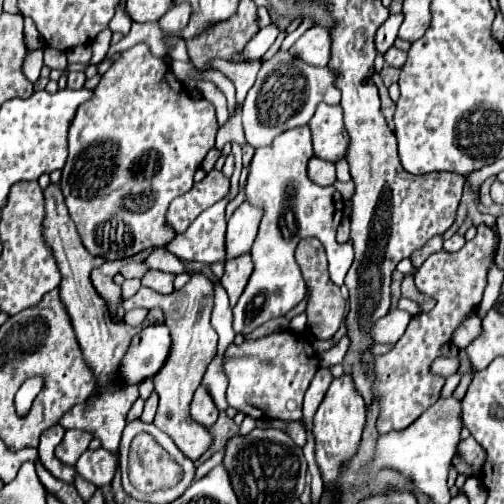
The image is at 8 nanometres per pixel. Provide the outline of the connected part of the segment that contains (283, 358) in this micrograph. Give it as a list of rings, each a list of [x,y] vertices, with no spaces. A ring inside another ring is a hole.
[[[275,332],[261,340],[247,340],[241,346],[231,344],[225,354],[225,374],[229,378],[227,402],[239,412],[259,420],[301,420],[303,396],[319,370],[319,356],[311,342],[295,332]]]

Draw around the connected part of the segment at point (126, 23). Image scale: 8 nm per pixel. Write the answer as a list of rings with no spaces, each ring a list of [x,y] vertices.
[[[117,6],[117,10],[115,10],[115,16],[111,18],[111,22],[109,22],[109,28],[113,30],[113,32],[123,32],[123,34],[127,34],[129,32],[129,28],[131,28],[131,18],[129,18],[129,14],[125,12],[125,8],[123,6]]]

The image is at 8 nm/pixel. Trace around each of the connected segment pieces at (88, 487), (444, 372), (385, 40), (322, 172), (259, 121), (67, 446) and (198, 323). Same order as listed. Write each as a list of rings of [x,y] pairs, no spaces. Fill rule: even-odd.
[[[75,474],[75,488],[77,488],[77,492],[79,492],[79,496],[83,500],[89,500],[91,494],[95,492],[95,484],[93,482],[87,482],[81,474]]]
[[[451,356],[451,358],[439,358],[439,360],[435,360],[435,364],[433,364],[433,372],[435,374],[441,374],[441,376],[451,376],[451,374],[455,374],[457,370],[459,370],[459,364],[461,364],[461,360],[459,360],[459,356]]]
[[[395,14],[395,16],[389,16],[389,18],[385,20],[385,24],[379,28],[379,32],[377,32],[377,36],[375,36],[377,52],[385,54],[385,52],[393,46],[395,38],[397,38],[397,30],[399,30],[399,26],[401,26],[401,20],[403,20],[403,14]]]
[[[313,158],[309,162],[309,176],[319,186],[331,186],[335,182],[335,164],[321,158]]]
[[[283,54],[281,58],[269,58],[261,64],[261,70],[257,74],[257,80],[255,84],[251,86],[247,98],[245,98],[245,106],[243,106],[243,128],[245,128],[245,136],[247,136],[247,142],[253,146],[253,148],[259,148],[259,146],[267,146],[271,144],[271,140],[275,136],[279,136],[279,132],[283,130],[289,130],[289,128],[295,128],[295,126],[303,126],[311,120],[315,108],[319,102],[325,102],[325,104],[339,104],[341,100],[341,92],[335,88],[335,72],[331,68],[317,68],[317,66],[311,66],[307,62],[303,62],[301,58],[297,56],[291,56],[291,54]]]
[[[67,430],[61,444],[55,450],[55,456],[63,462],[73,466],[77,462],[77,458],[89,448],[89,442],[93,440],[91,432],[85,430]]]
[[[165,248],[153,250],[145,258],[145,264],[149,269],[165,270],[171,274],[183,274],[183,272],[191,274],[191,280],[179,292],[171,292],[171,294],[163,296],[155,290],[143,288],[135,296],[125,300],[123,304],[127,310],[131,310],[131,308],[147,308],[149,310],[153,306],[159,306],[165,312],[165,324],[171,330],[173,346],[171,346],[171,360],[167,360],[167,364],[163,366],[163,372],[159,372],[159,376],[155,376],[155,380],[153,380],[155,392],[159,394],[159,408],[157,408],[157,416],[155,416],[155,426],[159,430],[163,430],[165,434],[169,434],[171,440],[177,444],[177,448],[189,460],[195,462],[213,444],[213,434],[207,428],[203,428],[201,424],[195,424],[195,420],[189,414],[189,404],[193,400],[193,394],[199,388],[205,370],[217,352],[217,332],[209,324],[211,310],[213,310],[213,282],[211,282],[211,278],[207,278],[201,272],[187,270],[183,266],[183,262],[177,256],[173,256],[171,252],[167,252]]]

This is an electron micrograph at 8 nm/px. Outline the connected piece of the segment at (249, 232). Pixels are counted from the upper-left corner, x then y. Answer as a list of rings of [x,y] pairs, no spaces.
[[[247,200],[233,212],[227,222],[227,260],[251,250],[261,218],[263,210],[249,204]]]

